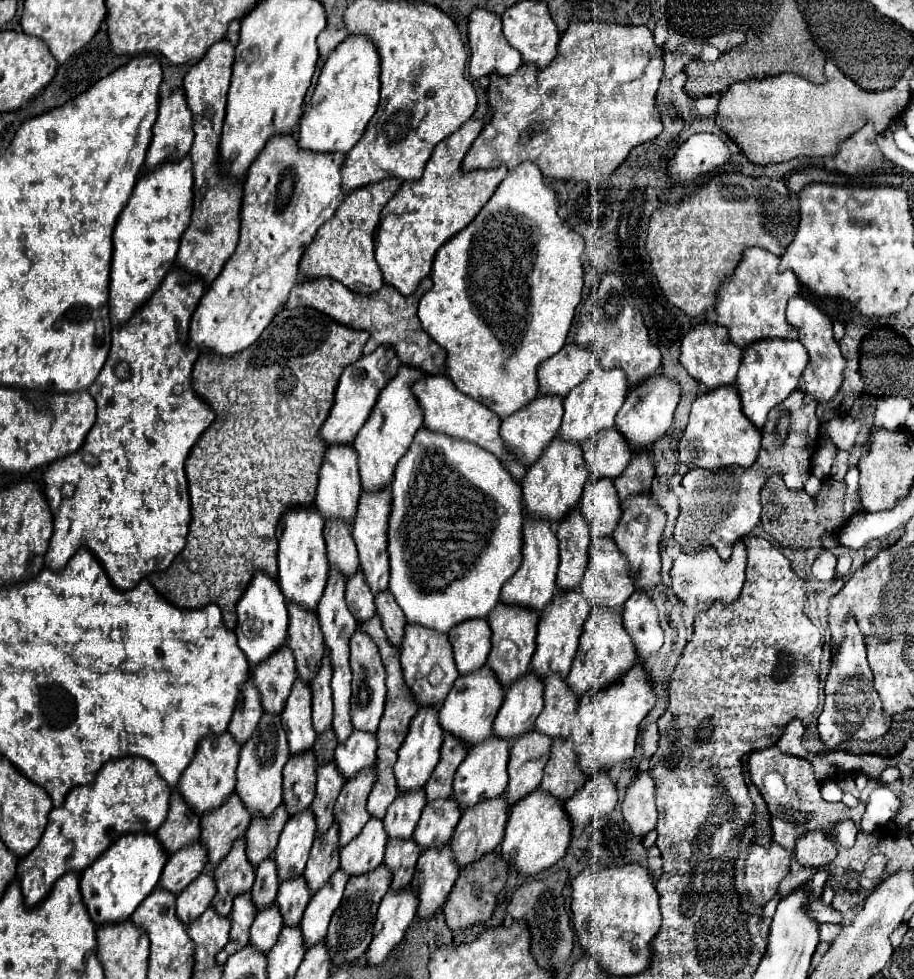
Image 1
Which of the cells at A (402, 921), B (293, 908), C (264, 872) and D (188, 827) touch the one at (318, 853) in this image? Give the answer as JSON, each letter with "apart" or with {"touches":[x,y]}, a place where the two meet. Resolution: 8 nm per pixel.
{"A":"apart","B":{"touches":[306,885]},"C":"apart","D":"apart"}

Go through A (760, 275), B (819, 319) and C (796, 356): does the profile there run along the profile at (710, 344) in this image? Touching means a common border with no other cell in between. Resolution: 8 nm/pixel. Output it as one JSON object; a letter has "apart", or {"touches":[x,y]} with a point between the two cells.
{"A":{"touches":[729,336]},"B":"apart","C":{"touches":[738,367]}}

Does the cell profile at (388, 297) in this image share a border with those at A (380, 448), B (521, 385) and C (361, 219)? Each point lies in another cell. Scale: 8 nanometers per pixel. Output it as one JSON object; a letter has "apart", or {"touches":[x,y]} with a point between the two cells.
{"A":{"touches":[413,368]},"B":{"touches":[426,331]},"C":{"touches":[342,284]}}

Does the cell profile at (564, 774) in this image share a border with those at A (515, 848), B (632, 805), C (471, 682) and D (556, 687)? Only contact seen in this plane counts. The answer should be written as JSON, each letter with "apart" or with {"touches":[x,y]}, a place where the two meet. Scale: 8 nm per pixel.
{"A":{"touches":[551,796]},"B":"apart","C":"apart","D":{"touches":[559,739]}}

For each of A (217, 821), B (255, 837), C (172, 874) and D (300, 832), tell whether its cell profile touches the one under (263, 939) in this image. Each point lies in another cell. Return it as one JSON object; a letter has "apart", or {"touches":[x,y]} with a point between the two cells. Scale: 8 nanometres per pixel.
{"A":"apart","B":"apart","C":"apart","D":"apart"}

